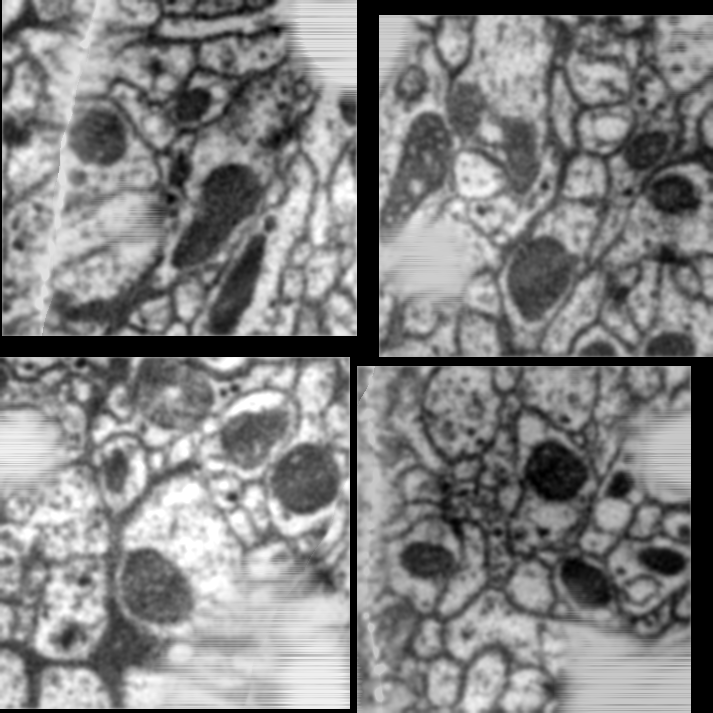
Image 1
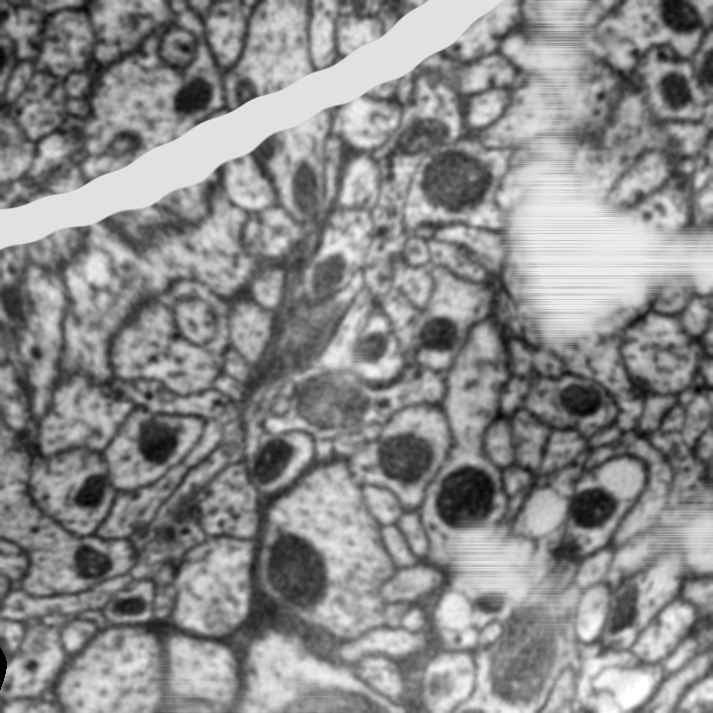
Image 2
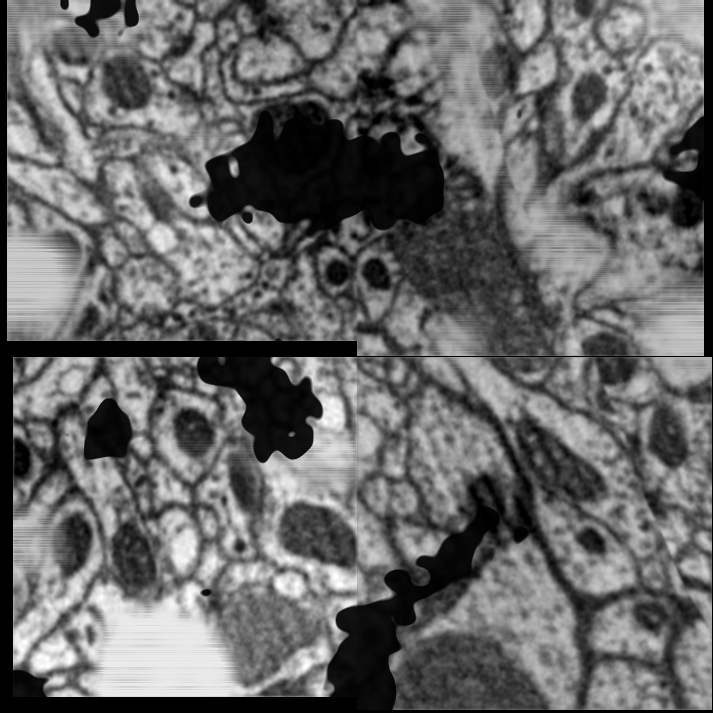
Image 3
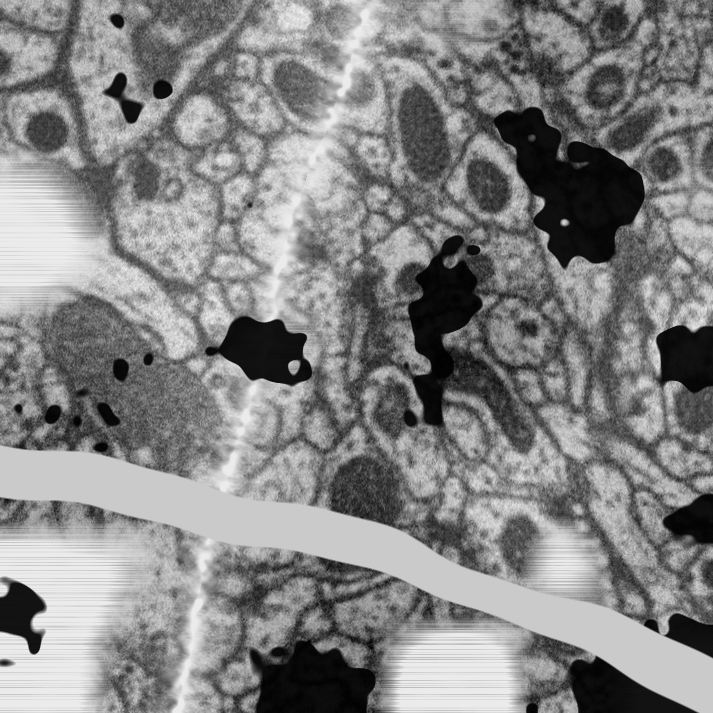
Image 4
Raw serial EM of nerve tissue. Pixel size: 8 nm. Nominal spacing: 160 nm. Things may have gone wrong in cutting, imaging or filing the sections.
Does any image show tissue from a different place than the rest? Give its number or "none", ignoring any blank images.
none

